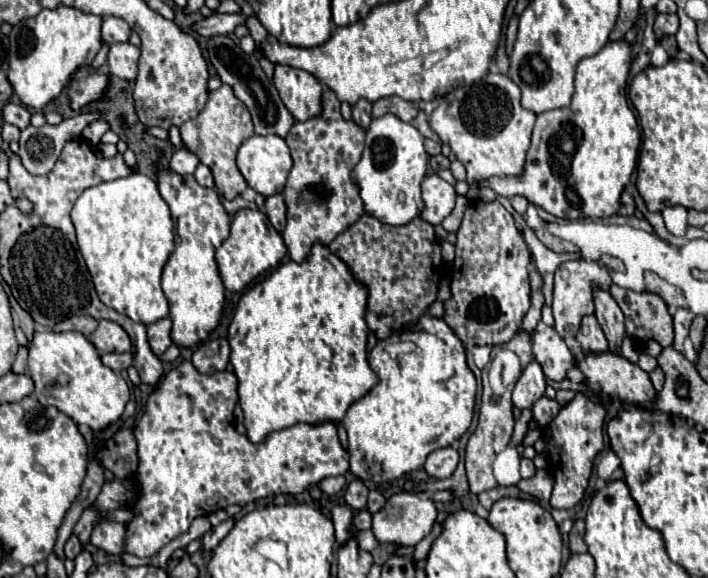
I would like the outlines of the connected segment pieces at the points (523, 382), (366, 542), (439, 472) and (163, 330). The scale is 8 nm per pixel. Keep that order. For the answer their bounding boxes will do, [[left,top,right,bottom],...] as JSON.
[[513,361,547,409],[357,531,377,551],[425,447,459,479],[147,319,173,355]]

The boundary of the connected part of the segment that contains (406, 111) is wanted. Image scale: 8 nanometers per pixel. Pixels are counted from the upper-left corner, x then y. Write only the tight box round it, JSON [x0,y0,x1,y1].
[373,97,419,123]

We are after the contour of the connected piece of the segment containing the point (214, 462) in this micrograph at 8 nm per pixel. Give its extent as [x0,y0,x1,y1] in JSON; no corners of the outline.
[125,361,349,557]

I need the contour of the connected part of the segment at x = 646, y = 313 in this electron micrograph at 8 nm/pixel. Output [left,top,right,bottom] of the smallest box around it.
[609,285,673,347]

